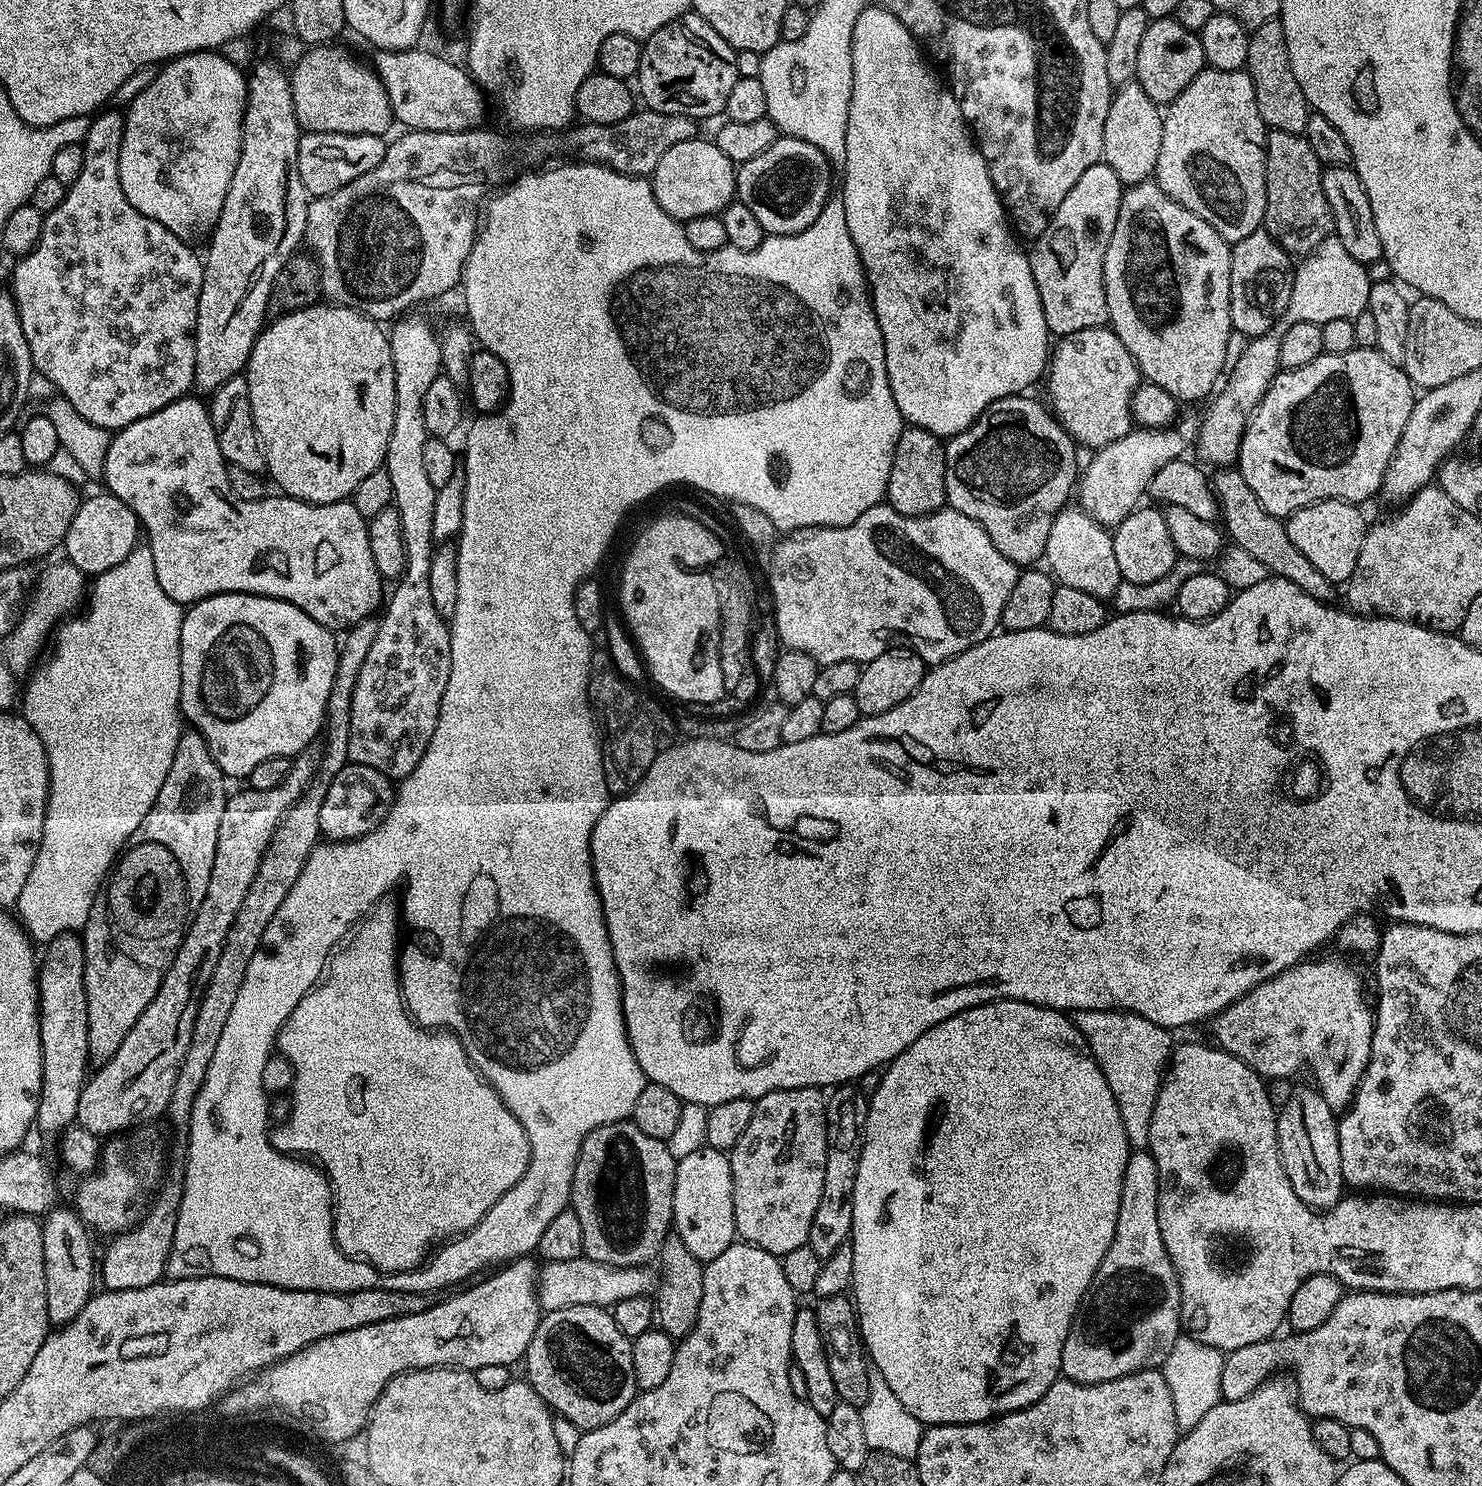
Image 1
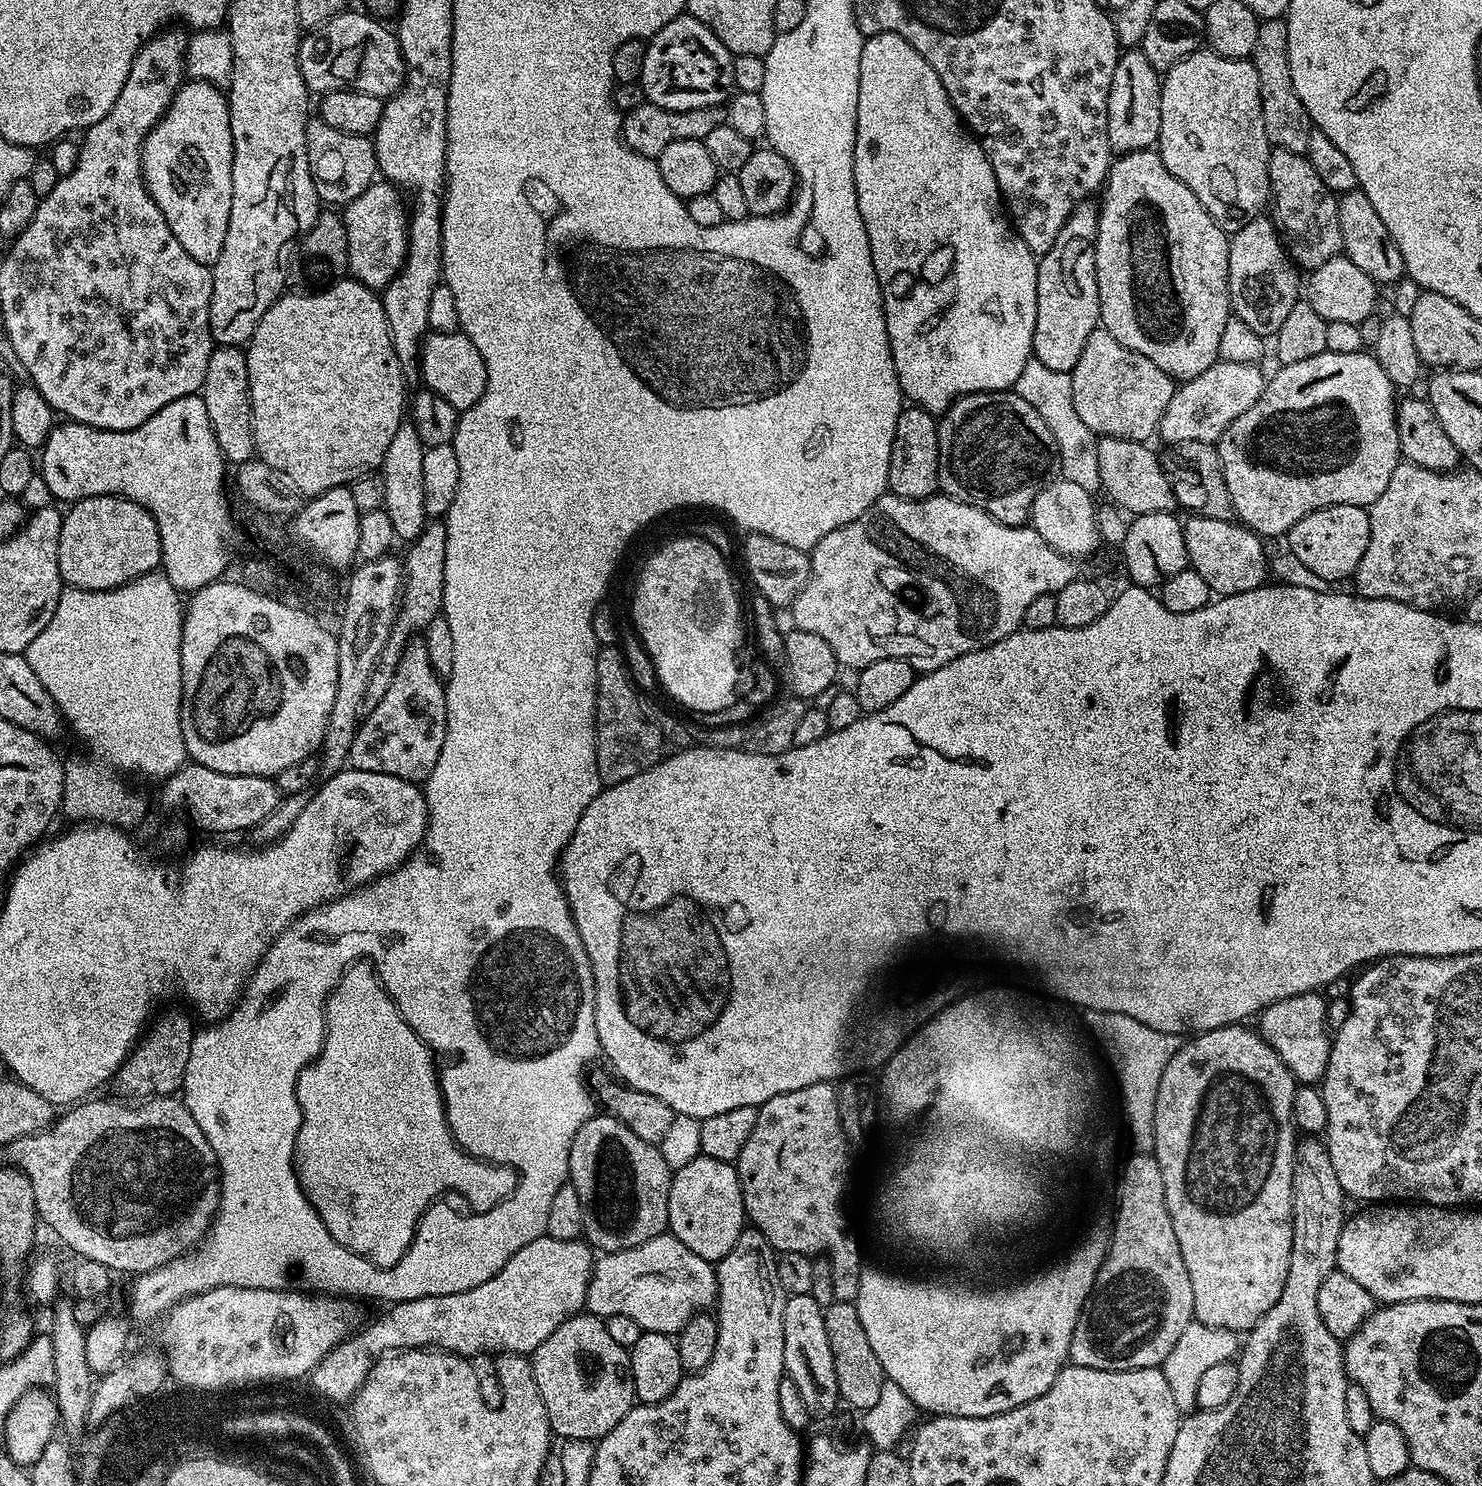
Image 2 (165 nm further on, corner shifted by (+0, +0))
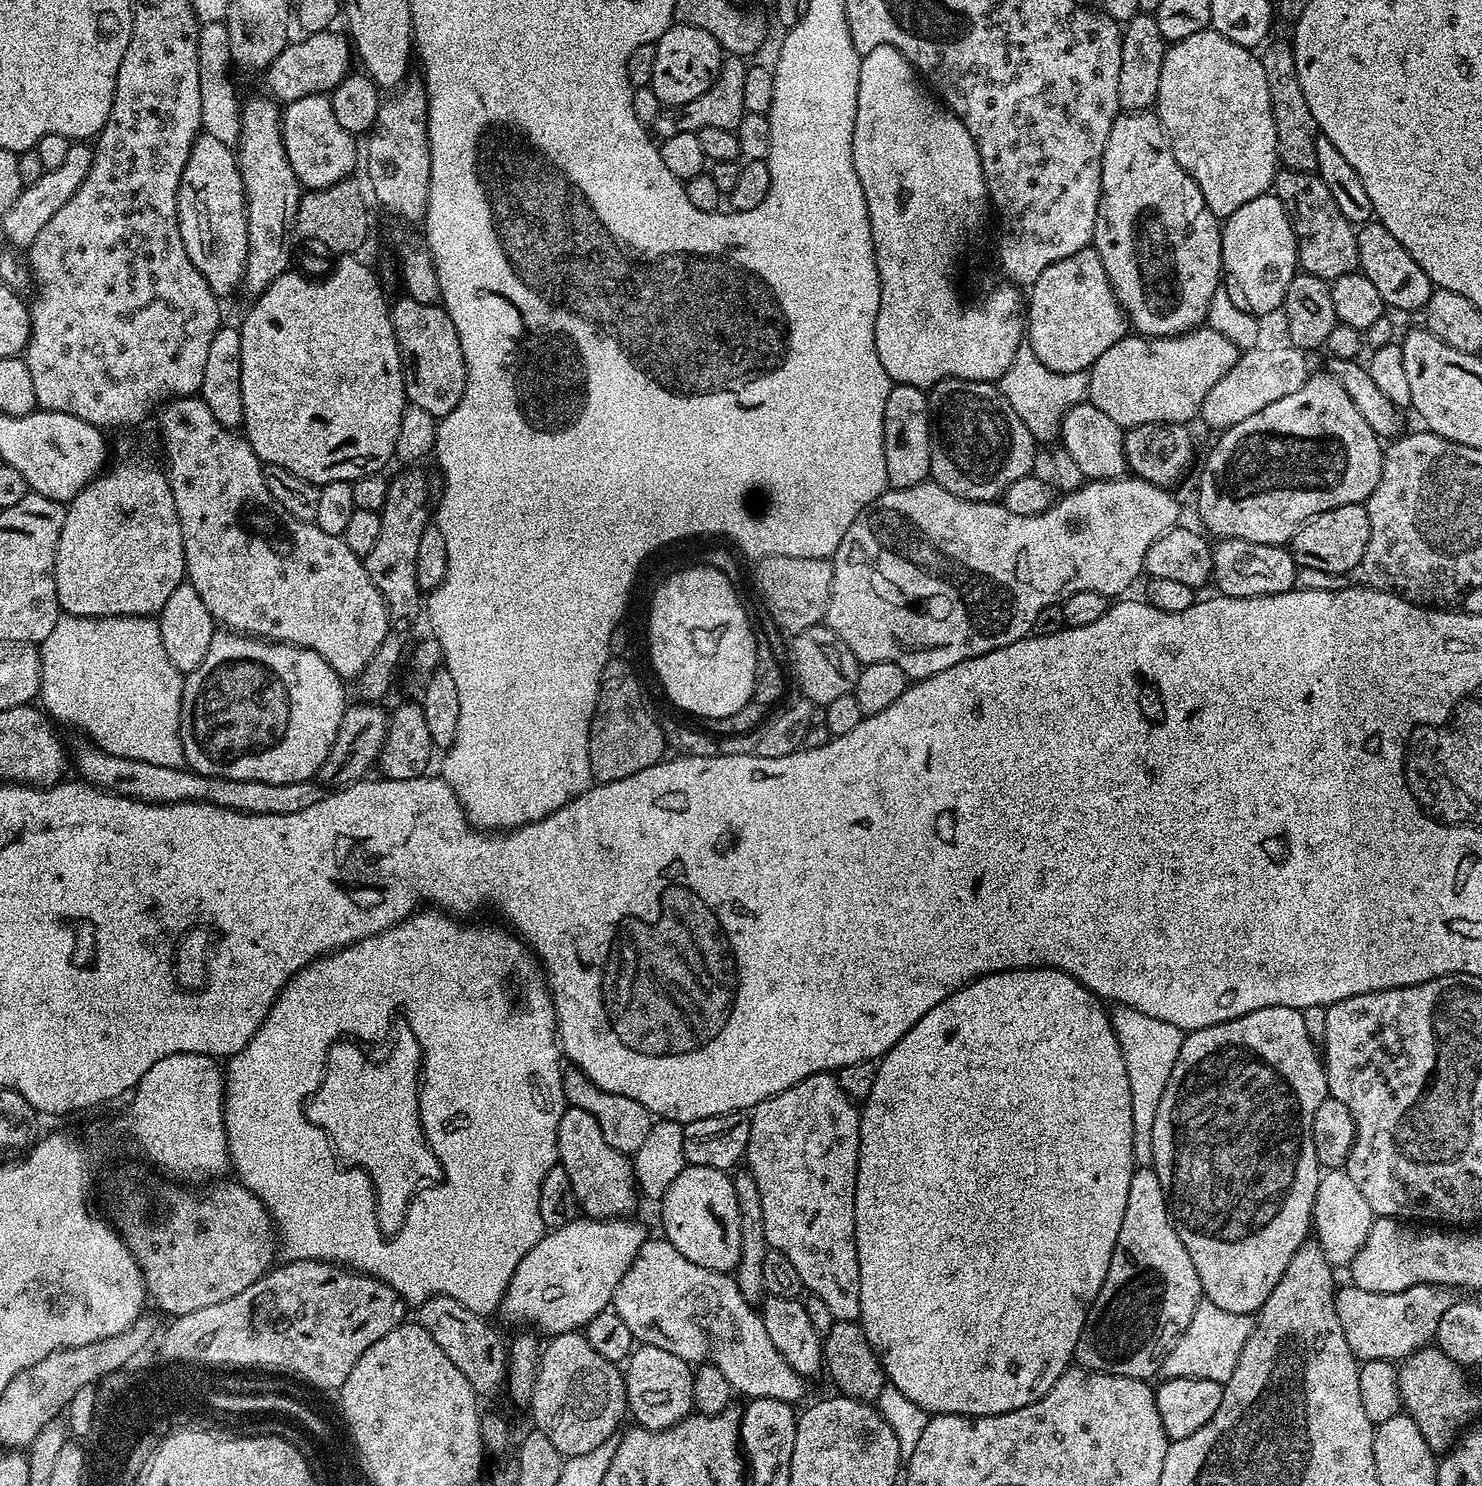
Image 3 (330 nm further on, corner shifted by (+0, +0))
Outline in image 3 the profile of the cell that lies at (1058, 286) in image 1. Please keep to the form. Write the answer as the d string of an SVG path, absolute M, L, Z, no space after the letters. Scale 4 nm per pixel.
M1089 246L1078 250L1078 254L1070 254L1070 258L1062 258L1046 270L1030 285L1032 297L1026 300L1026 343L1034 350L1038 362L1055 372L1088 372L1094 361L1102 358L1114 342L1129 335L1130 325L1124 309L1116 301L1112 284L1106 274L1106 266L1102 266L1102 258L1095 247Z

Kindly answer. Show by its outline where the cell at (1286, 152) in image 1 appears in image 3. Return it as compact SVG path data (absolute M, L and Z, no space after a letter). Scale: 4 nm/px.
M1284 168L1277 171L1274 195L1281 200L1293 224L1297 236L1297 258L1303 271L1331 282L1342 278L1342 274L1350 274L1359 269L1360 259L1354 226L1346 218L1346 214L1338 210L1330 190L1326 190L1326 182L1322 182L1320 176L1315 172Z

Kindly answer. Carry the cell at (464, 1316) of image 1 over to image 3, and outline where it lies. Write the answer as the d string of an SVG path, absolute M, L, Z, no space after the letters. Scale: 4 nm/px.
M577 1218L566 1222L566 1226L545 1231L544 1236L518 1262L514 1274L510 1278L504 1297L500 1300L499 1315L504 1315L512 1324L537 1324L549 1337L563 1332L579 1332L590 1318L602 1314L611 1305L614 1294L618 1290L618 1282L622 1282L622 1274L630 1270L638 1250L646 1239L644 1228L635 1224L632 1218L615 1220L593 1220Z

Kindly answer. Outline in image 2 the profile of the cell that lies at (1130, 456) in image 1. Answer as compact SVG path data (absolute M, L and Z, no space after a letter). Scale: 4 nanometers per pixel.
M1219 359L1210 366L1210 370L1202 370L1198 378L1183 381L1170 398L1170 406L1166 406L1162 414L1158 429L1159 439L1164 439L1168 446L1182 442L1211 444L1219 441L1221 434L1239 416L1246 414L1246 410L1250 410L1254 402L1258 402L1266 383L1266 376L1260 370L1254 364Z

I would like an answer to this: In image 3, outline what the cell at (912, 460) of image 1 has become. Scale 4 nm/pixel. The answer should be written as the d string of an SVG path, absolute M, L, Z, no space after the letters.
M893 383L884 411L884 453L886 478L892 488L909 488L925 483L931 477L930 446L932 416L928 412L928 392L909 384Z

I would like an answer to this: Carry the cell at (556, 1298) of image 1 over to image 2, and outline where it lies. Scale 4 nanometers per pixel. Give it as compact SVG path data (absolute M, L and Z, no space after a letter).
M655 1236L650 1238L650 1242L642 1242L642 1246L634 1246L630 1250L603 1253L593 1263L592 1280L588 1283L584 1302L591 1315L607 1318L626 1314L626 1318L634 1318L634 1322L638 1322L643 1331L672 1336L686 1327L694 1314L703 1313L715 1305L716 1270L709 1261L698 1258L698 1254L682 1246L677 1236Z

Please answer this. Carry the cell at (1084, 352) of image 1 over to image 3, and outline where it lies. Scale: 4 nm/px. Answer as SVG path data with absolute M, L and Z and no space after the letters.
M1197 326L1191 332L1183 332L1180 336L1162 336L1149 338L1139 334L1124 336L1102 358L1093 362L1088 372L1088 400L1118 422L1127 430L1139 424L1182 424L1197 419L1200 407L1204 405L1206 394L1230 371L1239 360L1241 349L1230 342L1230 338L1222 338L1218 330L1207 326Z

